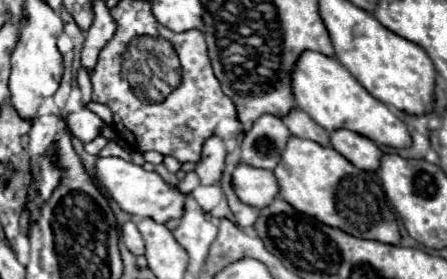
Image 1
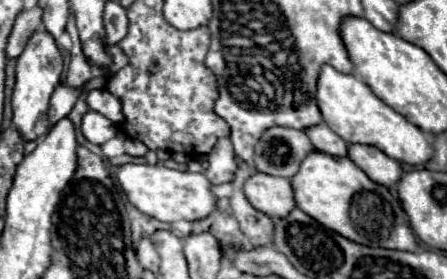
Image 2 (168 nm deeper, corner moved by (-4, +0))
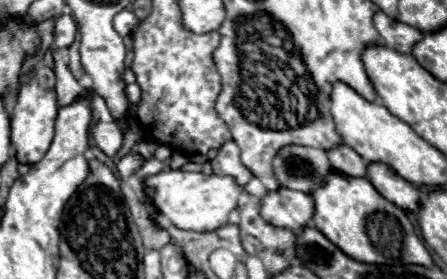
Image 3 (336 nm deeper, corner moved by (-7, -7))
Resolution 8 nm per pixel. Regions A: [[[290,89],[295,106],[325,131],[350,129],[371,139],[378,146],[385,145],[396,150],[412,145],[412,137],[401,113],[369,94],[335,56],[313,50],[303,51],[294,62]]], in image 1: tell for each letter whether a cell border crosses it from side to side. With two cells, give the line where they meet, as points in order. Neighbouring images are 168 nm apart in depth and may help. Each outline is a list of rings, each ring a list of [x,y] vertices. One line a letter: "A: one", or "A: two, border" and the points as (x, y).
A: one

